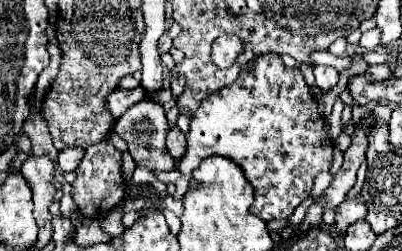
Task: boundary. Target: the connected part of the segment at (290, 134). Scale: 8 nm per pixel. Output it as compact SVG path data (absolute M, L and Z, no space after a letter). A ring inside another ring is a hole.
M273 53L255 57L253 71L243 69L233 85L227 85L203 99L197 115L191 117L187 147L179 159L183 181L175 185L177 191L173 195L175 199L183 197L187 191L189 173L197 169L203 159L211 155L225 155L243 169L243 175L255 189L255 203L251 213L263 221L287 221L295 207L311 193L315 177L331 167L333 145L325 135L323 125L325 119L319 115L317 99L311 95L301 69L287 69L281 57ZM265 111L281 111L277 115L285 117L277 119L277 133L269 119L269 135L277 135L277 141L271 141L271 137L269 141L265 139Z

